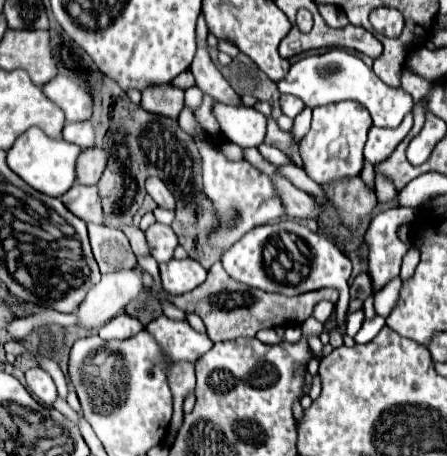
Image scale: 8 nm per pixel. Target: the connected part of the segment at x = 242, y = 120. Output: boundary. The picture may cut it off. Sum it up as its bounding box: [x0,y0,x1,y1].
[213,102,265,146]

